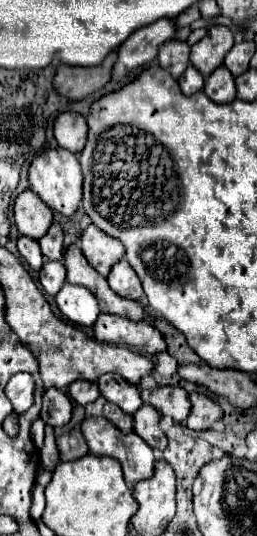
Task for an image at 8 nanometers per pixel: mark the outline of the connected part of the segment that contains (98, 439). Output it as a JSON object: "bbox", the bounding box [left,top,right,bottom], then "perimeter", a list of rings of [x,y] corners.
{"bbox":[81,417,155,485],"perimeter":[[[85,417],[83,423],[81,423],[81,433],[89,445],[89,451],[95,453],[95,455],[109,455],[109,457],[115,457],[121,467],[123,467],[123,475],[125,475],[125,481],[129,485],[135,485],[137,481],[141,479],[147,479],[153,475],[153,463],[155,463],[155,453],[153,449],[141,441],[141,437],[137,437],[135,433],[121,433],[119,429],[113,429],[113,423],[109,423],[105,417]]]}

